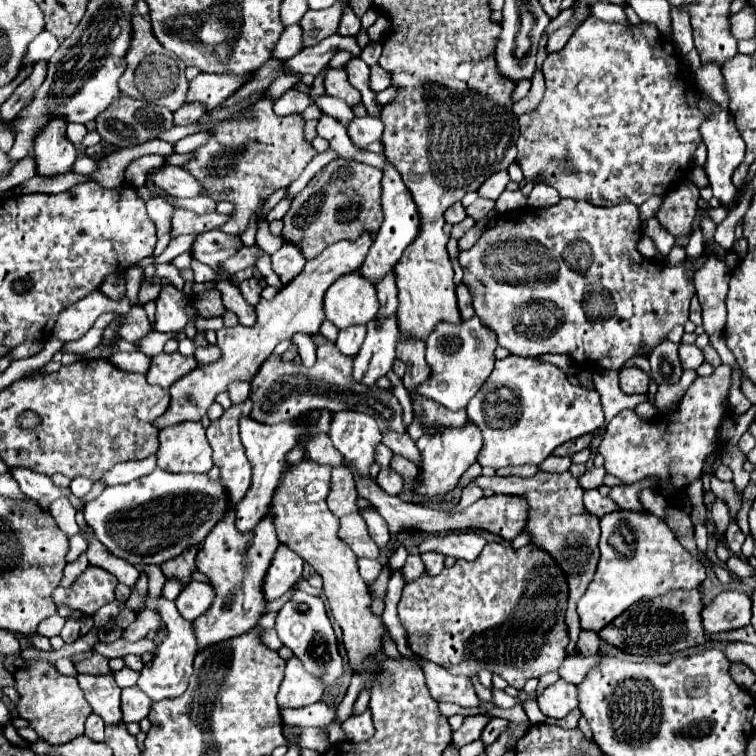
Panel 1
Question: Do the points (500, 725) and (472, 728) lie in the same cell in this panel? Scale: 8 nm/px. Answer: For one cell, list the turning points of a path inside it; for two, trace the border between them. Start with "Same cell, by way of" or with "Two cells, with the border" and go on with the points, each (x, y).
Two cells, with the border (480, 739), (480, 736), (483, 734), (484, 731), (484, 726), (486, 726), (486, 724), (489, 724), (491, 718)

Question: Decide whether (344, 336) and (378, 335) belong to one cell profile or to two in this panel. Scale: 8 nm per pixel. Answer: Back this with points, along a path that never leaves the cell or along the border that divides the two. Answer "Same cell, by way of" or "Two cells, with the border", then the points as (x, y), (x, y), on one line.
Two cells, with the border (353, 359), (357, 356), (357, 353), (360, 351), (361, 345), (364, 343), (367, 334), (366, 325)

